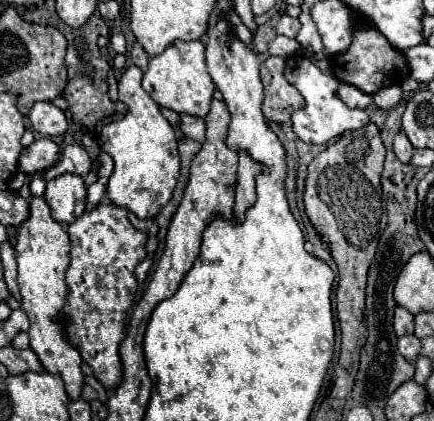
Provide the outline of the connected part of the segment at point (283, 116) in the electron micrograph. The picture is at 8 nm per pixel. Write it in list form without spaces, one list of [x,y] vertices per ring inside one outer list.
[[[270,55],[260,65],[260,77],[264,83],[264,105],[262,111],[268,121],[290,123],[290,113],[304,107],[304,97],[284,77],[286,61]]]

